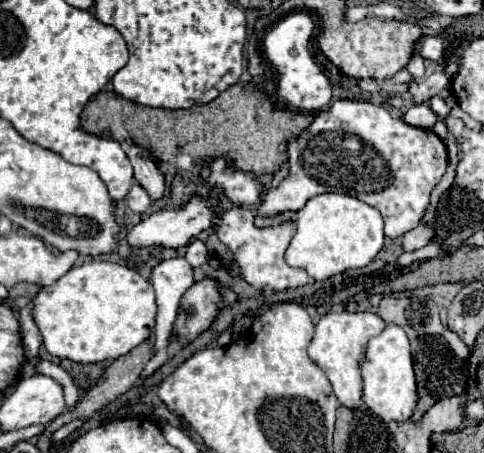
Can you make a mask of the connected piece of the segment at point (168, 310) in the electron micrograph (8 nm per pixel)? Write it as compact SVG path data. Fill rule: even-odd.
M184 257L170 258L170 260L162 260L160 264L156 264L152 268L152 284L156 290L156 304L158 304L158 316L156 316L156 328L154 328L154 354L148 360L146 368L144 368L144 376L150 376L152 372L156 372L166 360L168 360L168 340L170 340L170 330L172 330L172 322L178 314L178 302L182 298L182 294L194 284L194 274L192 274L192 266L186 262Z

